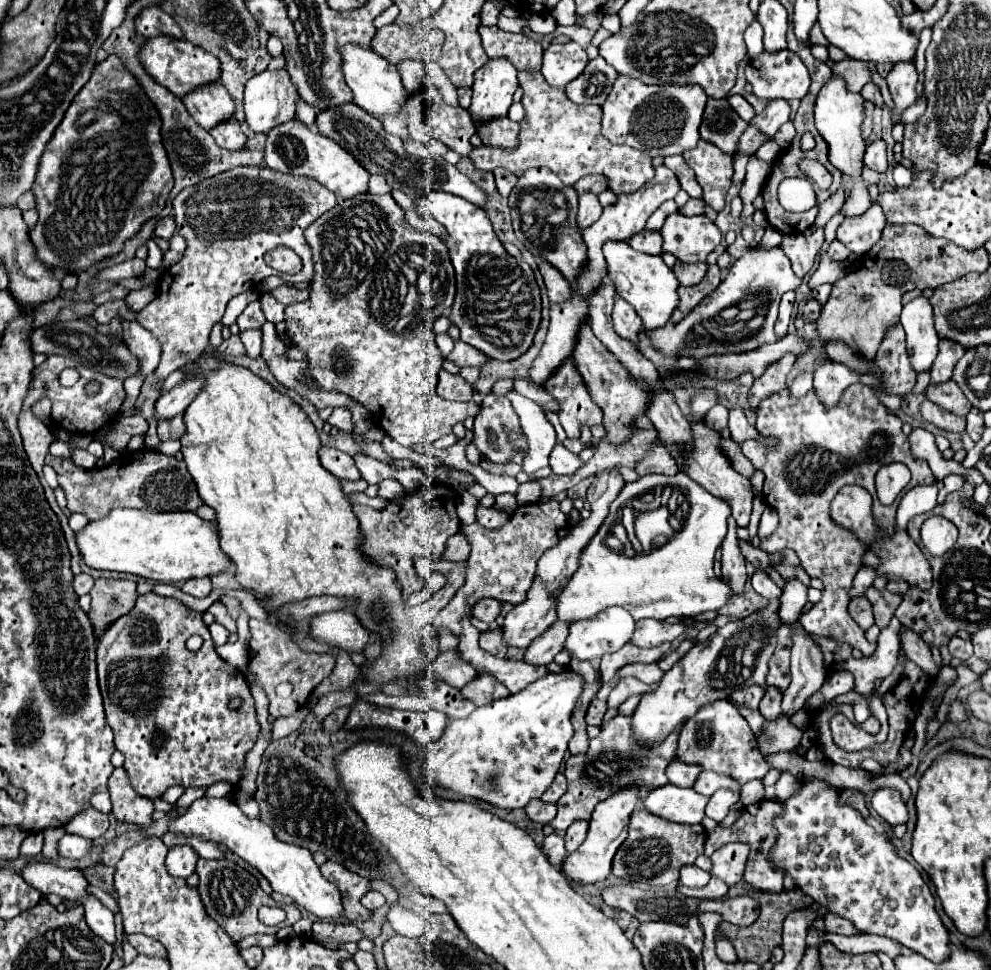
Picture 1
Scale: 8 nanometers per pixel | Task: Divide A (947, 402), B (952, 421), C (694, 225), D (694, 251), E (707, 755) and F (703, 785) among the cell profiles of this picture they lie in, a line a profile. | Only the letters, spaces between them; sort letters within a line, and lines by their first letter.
A
B
C D
E
F

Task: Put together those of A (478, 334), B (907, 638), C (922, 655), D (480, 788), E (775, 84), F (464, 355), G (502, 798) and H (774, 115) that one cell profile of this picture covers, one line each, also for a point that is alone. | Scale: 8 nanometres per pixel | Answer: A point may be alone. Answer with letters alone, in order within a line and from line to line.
A
B C
D G
E
F
H

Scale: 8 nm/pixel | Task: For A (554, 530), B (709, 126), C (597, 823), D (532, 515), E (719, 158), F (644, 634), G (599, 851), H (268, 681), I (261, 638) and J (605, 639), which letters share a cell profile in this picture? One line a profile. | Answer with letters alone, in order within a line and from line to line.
A D
B
C G
E
F
H I
J

